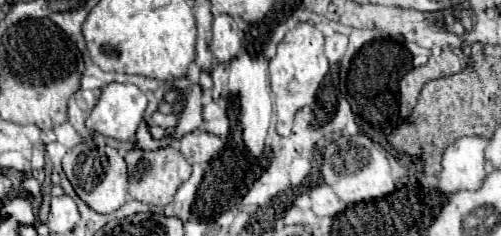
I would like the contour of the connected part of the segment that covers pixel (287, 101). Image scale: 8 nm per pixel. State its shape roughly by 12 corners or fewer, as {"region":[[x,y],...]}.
{"region":[[311,22],[285,34],[269,60],[277,134],[315,102],[329,70]]}

